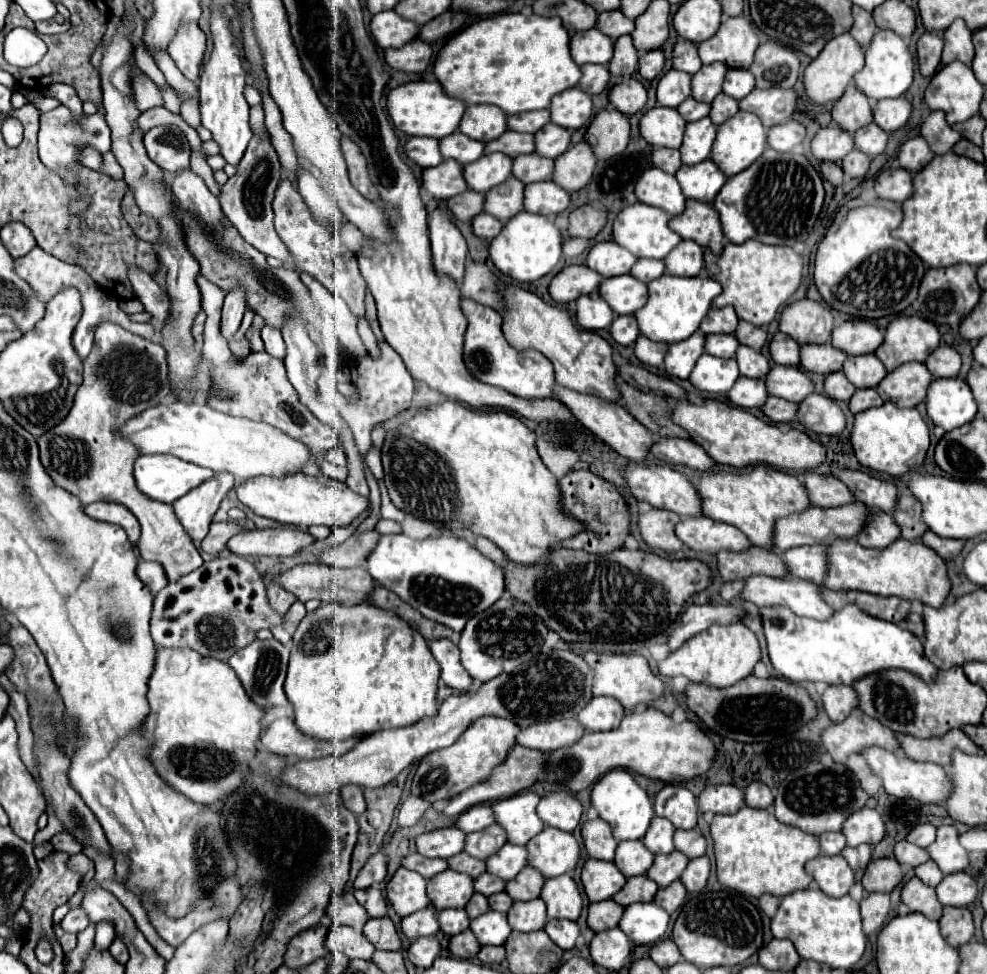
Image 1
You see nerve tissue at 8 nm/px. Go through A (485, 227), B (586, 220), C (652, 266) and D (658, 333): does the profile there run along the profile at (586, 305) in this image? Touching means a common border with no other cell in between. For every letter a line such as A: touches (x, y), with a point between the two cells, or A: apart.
A: apart
B: apart
C: apart
D: apart

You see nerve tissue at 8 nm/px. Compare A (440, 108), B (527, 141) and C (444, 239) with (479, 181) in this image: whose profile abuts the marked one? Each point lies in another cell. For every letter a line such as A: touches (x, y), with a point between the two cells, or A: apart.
A: apart
B: touches (500, 152)
C: apart

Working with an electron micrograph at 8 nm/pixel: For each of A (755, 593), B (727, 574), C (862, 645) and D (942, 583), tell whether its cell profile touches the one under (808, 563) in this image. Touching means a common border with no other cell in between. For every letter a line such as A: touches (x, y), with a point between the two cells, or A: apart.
A: touches (805, 579)
B: touches (785, 566)
C: apart
D: touches (828, 565)

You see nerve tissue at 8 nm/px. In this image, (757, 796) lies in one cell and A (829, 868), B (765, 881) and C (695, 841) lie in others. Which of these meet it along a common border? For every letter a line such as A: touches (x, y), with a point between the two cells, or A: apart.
A: apart
B: touches (757, 808)
C: apart

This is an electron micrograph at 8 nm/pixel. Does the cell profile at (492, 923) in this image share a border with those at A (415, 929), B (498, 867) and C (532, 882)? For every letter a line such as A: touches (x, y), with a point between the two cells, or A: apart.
A: apart
B: apart
C: apart

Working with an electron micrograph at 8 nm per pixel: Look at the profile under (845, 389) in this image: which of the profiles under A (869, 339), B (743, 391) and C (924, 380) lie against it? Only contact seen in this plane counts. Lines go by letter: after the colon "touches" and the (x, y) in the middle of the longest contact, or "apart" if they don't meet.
A: apart
B: apart
C: apart

